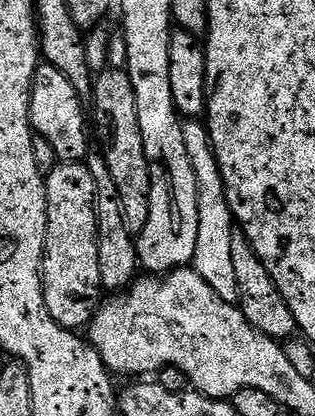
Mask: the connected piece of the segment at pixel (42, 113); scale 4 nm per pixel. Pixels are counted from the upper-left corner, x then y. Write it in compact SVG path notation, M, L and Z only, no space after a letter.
M47 64L37 66L30 88L30 120L34 133L52 145L60 162L84 162L87 159L90 153L90 126L86 121L86 102L74 84L58 72L58 68Z

